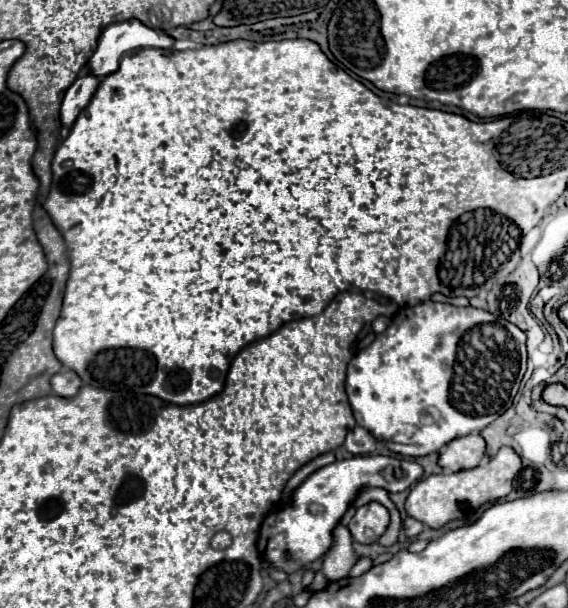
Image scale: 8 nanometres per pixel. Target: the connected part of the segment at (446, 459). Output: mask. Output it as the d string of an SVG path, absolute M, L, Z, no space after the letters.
M476 432L452 440L446 446L446 450L440 452L438 462L446 472L460 472L460 470L476 468L484 456L486 456L486 442Z

